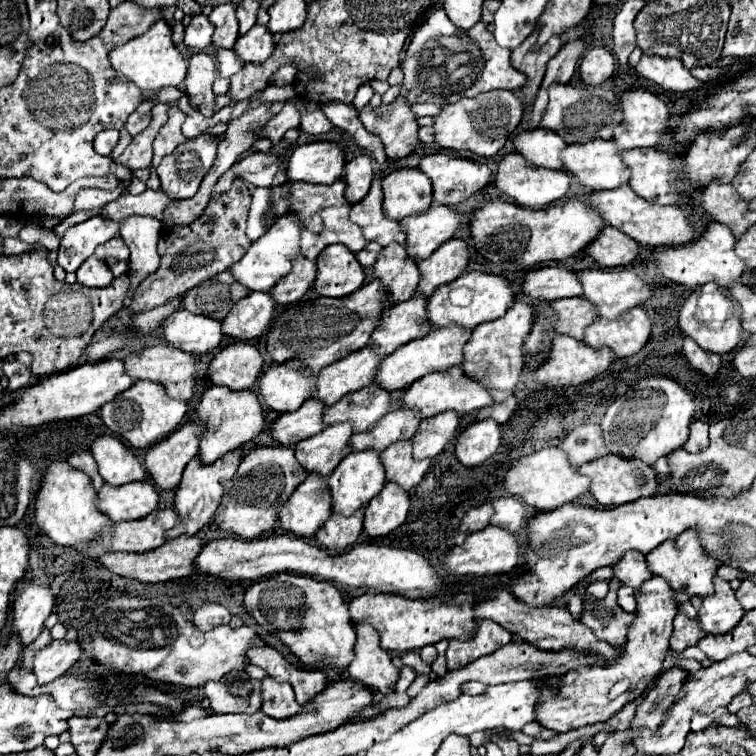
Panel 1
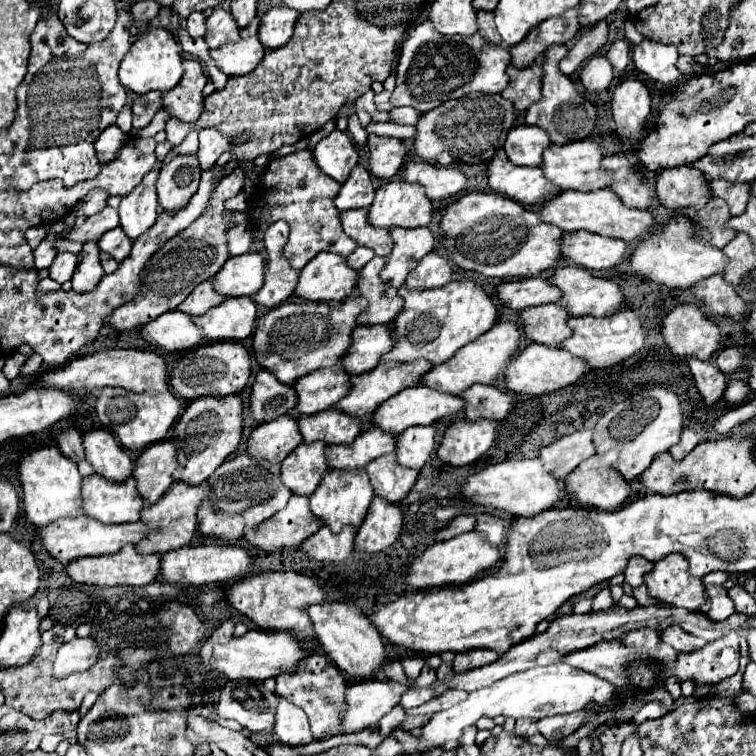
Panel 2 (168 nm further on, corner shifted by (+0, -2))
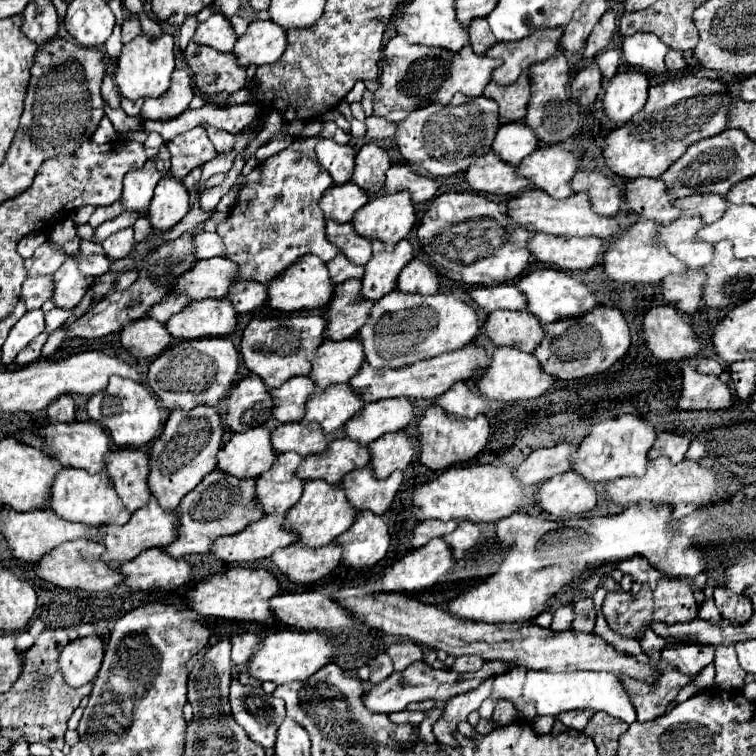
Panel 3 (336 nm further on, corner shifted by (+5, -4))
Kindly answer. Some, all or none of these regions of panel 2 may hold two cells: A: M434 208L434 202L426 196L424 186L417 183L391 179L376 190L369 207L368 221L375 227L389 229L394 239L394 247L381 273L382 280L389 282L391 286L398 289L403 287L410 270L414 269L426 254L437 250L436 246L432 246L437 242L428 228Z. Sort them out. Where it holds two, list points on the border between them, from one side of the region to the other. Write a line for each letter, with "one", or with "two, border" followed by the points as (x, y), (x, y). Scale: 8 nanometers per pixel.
A: two, border (427, 227), (392, 225), (388, 228)

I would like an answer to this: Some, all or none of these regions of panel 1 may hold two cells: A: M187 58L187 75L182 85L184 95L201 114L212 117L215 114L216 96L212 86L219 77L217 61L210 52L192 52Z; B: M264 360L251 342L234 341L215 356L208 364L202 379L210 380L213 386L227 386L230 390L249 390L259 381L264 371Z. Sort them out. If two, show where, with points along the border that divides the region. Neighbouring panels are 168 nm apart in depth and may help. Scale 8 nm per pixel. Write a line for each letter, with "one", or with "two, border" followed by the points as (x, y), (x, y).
A: one
B: one

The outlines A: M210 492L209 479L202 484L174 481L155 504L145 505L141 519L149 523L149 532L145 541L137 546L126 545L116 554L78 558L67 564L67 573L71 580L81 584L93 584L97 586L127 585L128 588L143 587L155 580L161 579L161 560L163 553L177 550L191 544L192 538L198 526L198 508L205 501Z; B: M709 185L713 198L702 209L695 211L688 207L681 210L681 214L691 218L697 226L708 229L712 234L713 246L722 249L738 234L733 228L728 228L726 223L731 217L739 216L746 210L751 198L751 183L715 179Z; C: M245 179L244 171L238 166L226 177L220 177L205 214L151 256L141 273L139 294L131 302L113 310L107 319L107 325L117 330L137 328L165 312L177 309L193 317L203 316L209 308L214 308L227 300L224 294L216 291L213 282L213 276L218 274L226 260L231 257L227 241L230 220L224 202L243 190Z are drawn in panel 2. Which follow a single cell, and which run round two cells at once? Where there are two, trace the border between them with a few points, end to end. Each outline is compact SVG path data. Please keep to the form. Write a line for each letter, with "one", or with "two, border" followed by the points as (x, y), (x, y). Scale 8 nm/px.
A: two, border (136, 546), (143, 553), (153, 553), (158, 550), (162, 553)
B: two, border (713, 197), (721, 197), (727, 203), (732, 216)
C: two, border (212, 278), (208, 277), (201, 281), (177, 308)

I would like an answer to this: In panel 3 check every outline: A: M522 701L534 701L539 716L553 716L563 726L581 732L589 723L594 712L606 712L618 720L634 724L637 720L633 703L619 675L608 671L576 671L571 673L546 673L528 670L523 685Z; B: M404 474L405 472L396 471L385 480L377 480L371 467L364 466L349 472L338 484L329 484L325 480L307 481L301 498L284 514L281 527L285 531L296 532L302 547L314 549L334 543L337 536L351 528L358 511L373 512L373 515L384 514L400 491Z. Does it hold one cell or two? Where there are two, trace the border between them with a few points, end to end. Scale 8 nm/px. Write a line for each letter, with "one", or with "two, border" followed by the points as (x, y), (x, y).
A: two, border (594, 711), (587, 708), (568, 709), (555, 717)
B: two, border (340, 483), (345, 499), (357, 511)

